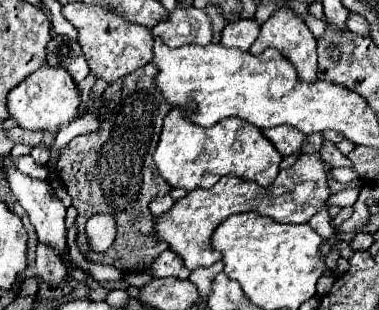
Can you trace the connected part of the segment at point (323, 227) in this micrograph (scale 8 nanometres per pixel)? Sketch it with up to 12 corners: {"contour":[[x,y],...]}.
{"contour":[[327,209],[307,221],[323,239],[335,233]]}

